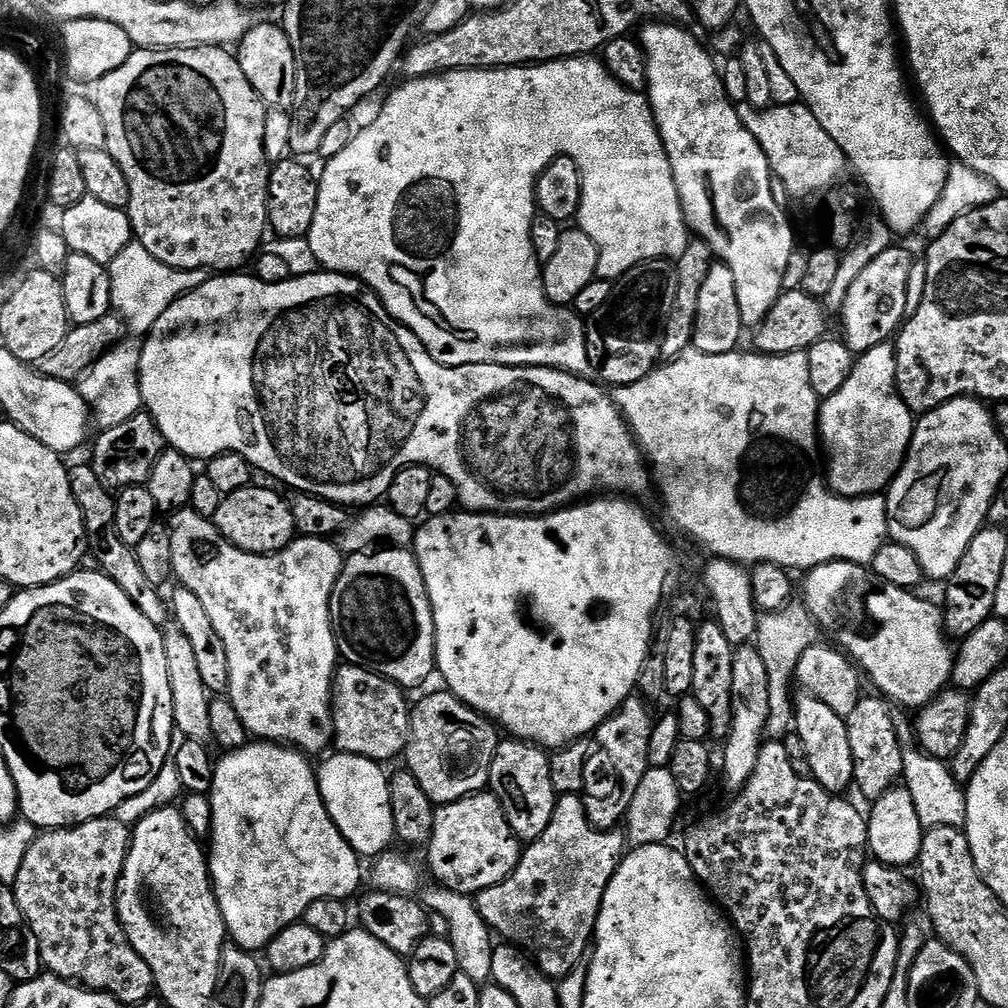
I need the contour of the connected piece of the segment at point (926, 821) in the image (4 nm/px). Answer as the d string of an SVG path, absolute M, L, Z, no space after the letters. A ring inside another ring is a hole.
M898 706L891 707L890 720L894 725L895 733L898 734L901 747L904 747L902 784L910 790L919 821L925 829L938 826L963 829L966 816L965 789L956 780L951 767L945 761L934 759L933 756L914 747L915 723L913 717L905 709Z

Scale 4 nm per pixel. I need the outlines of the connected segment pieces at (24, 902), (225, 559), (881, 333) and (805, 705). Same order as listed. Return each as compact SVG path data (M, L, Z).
M111 815L85 824L73 824L70 828L44 830L26 850L18 878L14 885L18 906L38 938L40 963L53 976L73 981L94 992L105 992L126 1006L138 1006L143 1000L153 999L156 983L150 966L130 946L116 909L116 887L126 862L128 844L132 841L129 825L112 820Z
M190 506L171 513L166 527L170 536L170 558L172 559L172 574L178 581L179 587L190 590L190 594L202 602L210 623L218 638L222 638L222 646L226 646L226 666L228 667L227 699L232 701L234 710L238 710L238 718L242 718L242 726L246 726L249 737L260 742L271 742L291 746L298 752L313 754L312 752L327 753L334 740L332 731L332 678L336 675L338 667L338 653L336 651L336 635L332 632L332 619L330 618L330 598L334 586L338 582L338 574L342 570L345 557L336 549L335 543L328 538L314 538L313 536L300 536L289 540L288 545L279 548L270 554L250 554L238 546L234 546L225 538L222 532L216 529L215 523L209 517L198 514Z
M891 246L870 261L846 294L846 302L838 310L844 327L842 339L853 354L868 352L874 346L887 344L897 335L909 311L908 279L912 276L912 256L904 248Z
M800 694L800 697L798 695L795 697L792 706L792 723L794 735L802 740L802 750L812 771L811 779L818 781L830 793L847 793L847 788L851 789L854 784L854 760L850 758L850 738L846 735L845 717L834 714L830 706L826 706L824 702L818 702L813 696Z

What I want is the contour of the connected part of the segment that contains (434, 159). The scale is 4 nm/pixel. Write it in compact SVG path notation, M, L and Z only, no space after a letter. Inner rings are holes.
M573 56L571 60L551 60L549 64L530 64L518 68L466 68L463 72L441 72L438 76L408 80L381 106L380 113L361 132L353 135L346 150L323 165L324 173L318 176L320 189L314 222L308 231L306 243L321 269L340 272L343 276L355 276L361 284L367 284L380 299L384 311L403 328L411 330L439 364L451 368L467 364L501 364L519 368L542 366L583 377L590 368L588 343L584 337L585 321L571 307L551 304L544 297L542 265L530 242L530 226L538 215L536 179L557 156L569 156L575 162L580 175L578 227L590 234L590 238L594 238L594 246L598 246L597 277L615 282L622 274L640 264L654 260L674 262L690 242L690 229L684 220L668 155L663 147L647 95L644 92L631 92L621 86L596 58Z

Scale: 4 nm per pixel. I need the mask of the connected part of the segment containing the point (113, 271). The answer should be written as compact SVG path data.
M135 242L128 244L126 250L122 250L122 254L118 254L118 258L114 258L114 262L110 262L106 267L109 271L112 306L115 315L123 320L129 337L147 337L154 322L158 322L158 318L166 314L166 310L179 296L194 291L210 278L207 268L178 270L166 266L166 262L158 262L158 258L154 258L154 254L146 250L146 246Z

